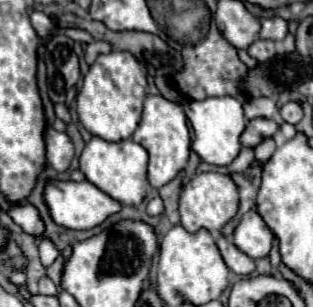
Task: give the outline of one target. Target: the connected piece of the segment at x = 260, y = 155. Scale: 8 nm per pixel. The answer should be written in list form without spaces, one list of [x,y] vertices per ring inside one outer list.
[[[274,137],[262,139],[262,145],[258,143],[258,147],[256,147],[256,159],[262,161],[262,163],[266,163],[266,161],[272,157],[274,149],[276,149],[276,139],[274,139]]]

